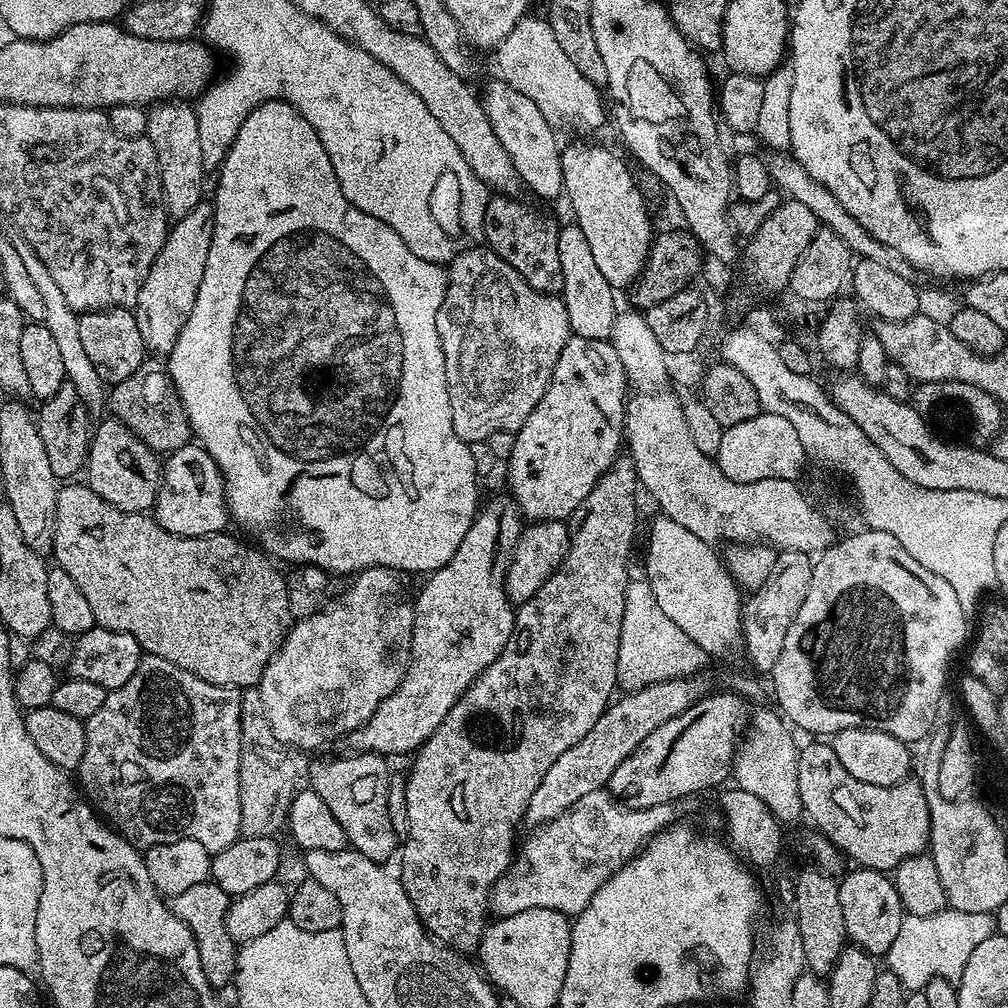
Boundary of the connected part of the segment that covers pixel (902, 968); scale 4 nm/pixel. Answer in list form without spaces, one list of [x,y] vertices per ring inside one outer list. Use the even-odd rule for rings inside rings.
[[[946,907],[928,917],[905,915],[898,938],[894,938],[894,946],[890,946],[886,957],[887,971],[896,974],[908,990],[923,990],[926,982],[936,976],[958,982],[962,978],[962,970],[966,970],[966,962],[970,962],[970,954],[974,954],[974,949],[995,932],[995,915],[988,912]]]

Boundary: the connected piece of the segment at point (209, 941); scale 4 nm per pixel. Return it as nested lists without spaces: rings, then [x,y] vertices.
[[[205,882],[198,886],[190,886],[190,890],[182,890],[182,894],[171,897],[172,912],[194,934],[194,942],[198,946],[198,958],[202,958],[202,974],[206,974],[206,982],[219,990],[222,986],[233,983],[236,979],[236,953],[238,945],[230,938],[226,930],[226,914],[230,897],[217,884]]]

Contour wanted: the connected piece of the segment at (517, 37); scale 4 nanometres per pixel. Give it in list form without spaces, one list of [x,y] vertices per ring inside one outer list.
[[[525,15],[510,34],[497,45],[495,54],[499,77],[518,93],[530,98],[542,111],[542,116],[553,124],[562,120],[578,122],[588,128],[600,128],[608,120],[603,95],[576,69],[574,62],[563,53],[547,19]]]

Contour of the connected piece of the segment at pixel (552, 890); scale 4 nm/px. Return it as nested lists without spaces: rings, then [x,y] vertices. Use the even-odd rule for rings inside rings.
[[[604,788],[578,798],[573,808],[549,824],[539,825],[524,849],[519,849],[507,872],[492,888],[491,915],[499,918],[545,908],[569,918],[579,916],[590,898],[620,867],[677,819],[676,810],[671,804],[628,808]]]

